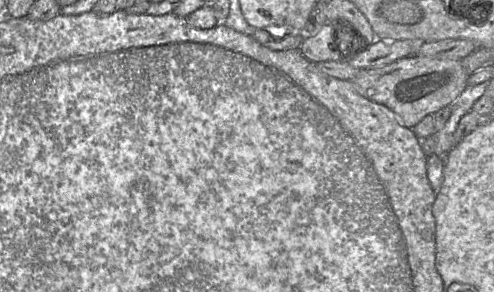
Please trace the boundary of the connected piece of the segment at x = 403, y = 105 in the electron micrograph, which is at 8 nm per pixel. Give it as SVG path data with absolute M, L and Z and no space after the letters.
M415 55L360 70L351 81L362 96L386 106L404 126L412 129L426 115L434 115L440 109L450 107L467 87L469 76L461 60Z

